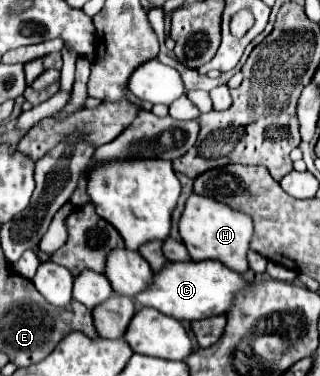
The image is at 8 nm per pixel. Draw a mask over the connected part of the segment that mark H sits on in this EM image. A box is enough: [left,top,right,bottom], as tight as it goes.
[178,193,254,273]

